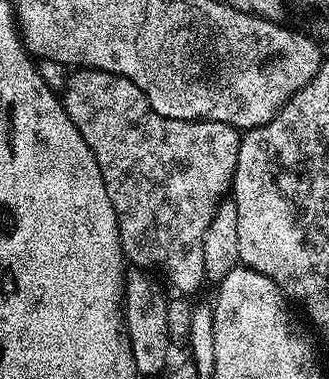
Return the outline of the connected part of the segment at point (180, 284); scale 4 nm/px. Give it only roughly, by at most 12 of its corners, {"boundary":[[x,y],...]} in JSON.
{"boundary":[[132,80],[60,97],[123,259],[194,296],[240,131],[162,118]]}

